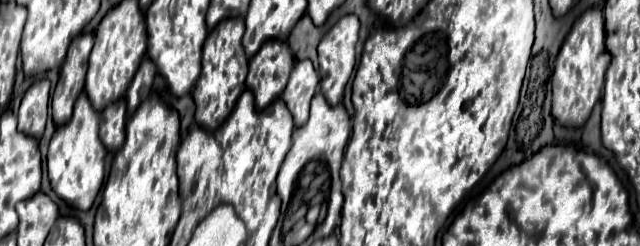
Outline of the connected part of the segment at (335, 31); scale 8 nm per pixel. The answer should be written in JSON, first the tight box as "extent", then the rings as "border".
{"extent":[319,17,359,107],"border":[[[341,17],[319,43],[321,93],[333,107],[341,103],[343,89],[355,67],[355,45],[359,39],[359,19]]]}

